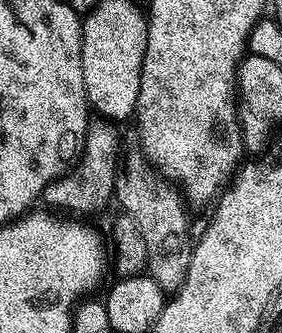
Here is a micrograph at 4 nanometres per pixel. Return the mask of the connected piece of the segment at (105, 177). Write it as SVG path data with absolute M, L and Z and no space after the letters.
M98 119L91 124L86 132L86 142L80 151L80 162L75 164L64 177L52 181L42 192L41 200L55 205L58 209L67 209L70 213L98 213L114 197L114 184L120 168L120 153L118 157L118 133L113 124Z

